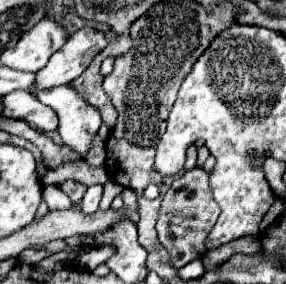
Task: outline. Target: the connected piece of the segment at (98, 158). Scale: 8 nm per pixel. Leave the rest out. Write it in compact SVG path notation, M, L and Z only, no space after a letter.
M96 134L94 136L94 142L92 142L92 148L88 150L84 162L88 162L90 166L102 166L104 164L104 158L106 158L106 148L104 148L102 138Z

